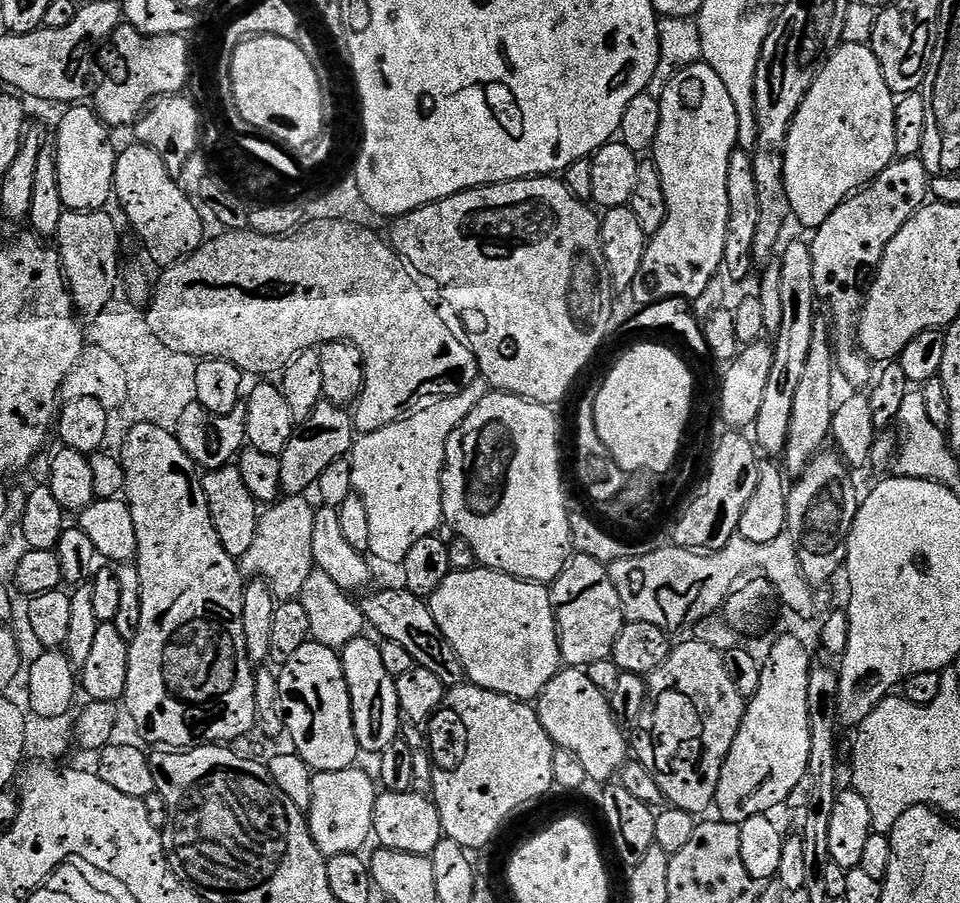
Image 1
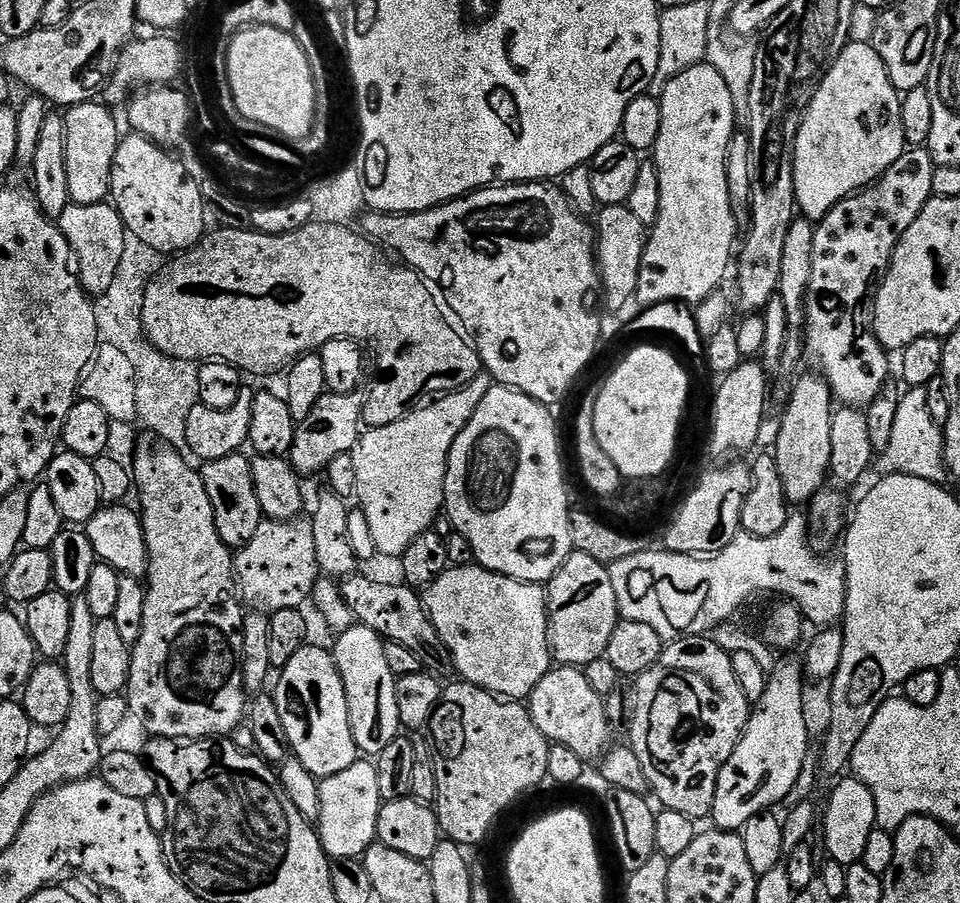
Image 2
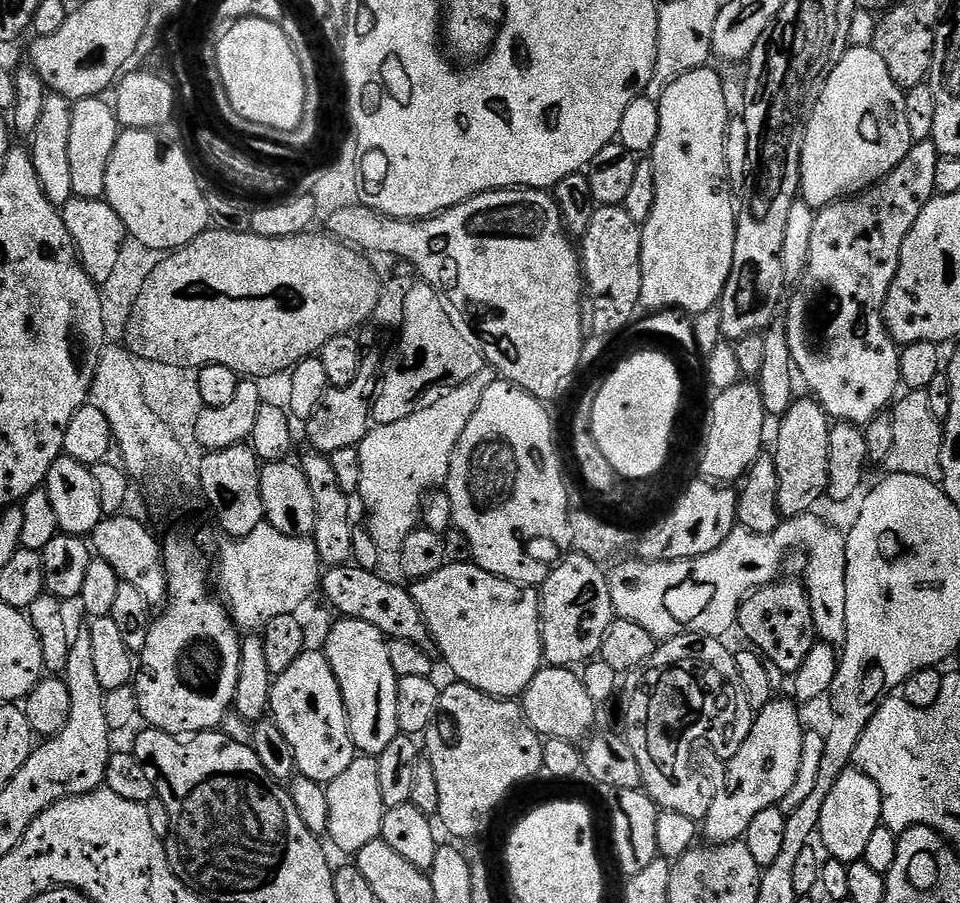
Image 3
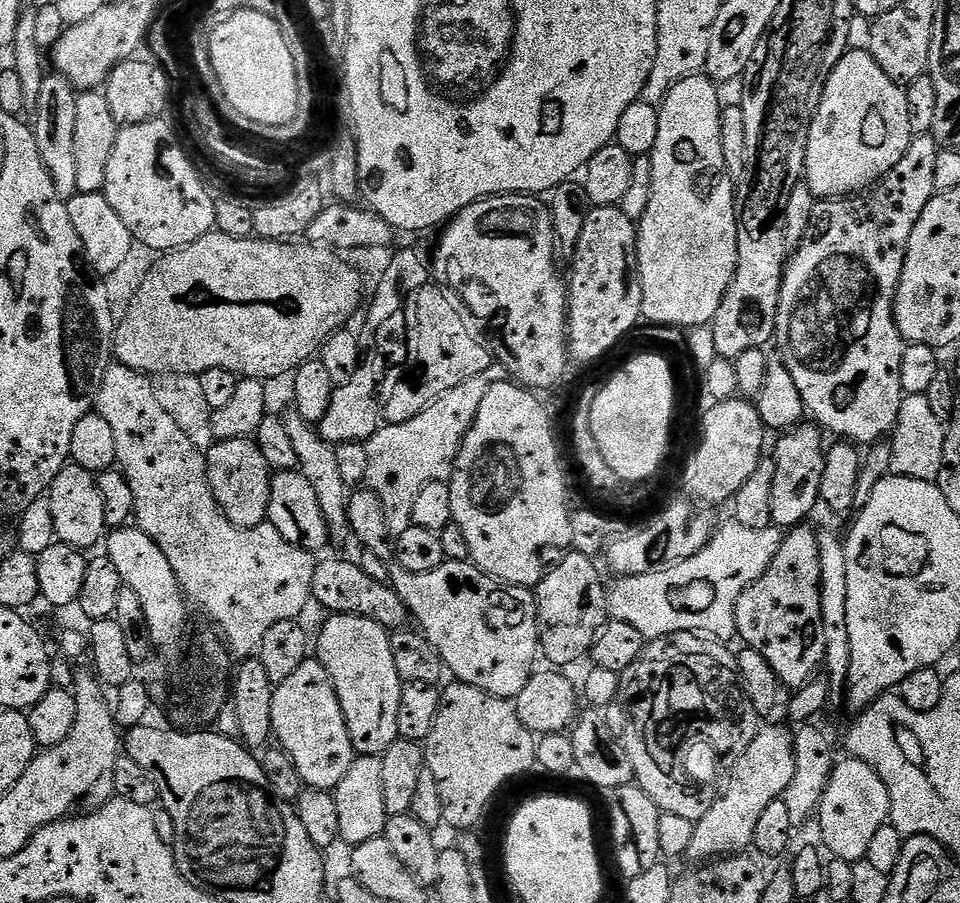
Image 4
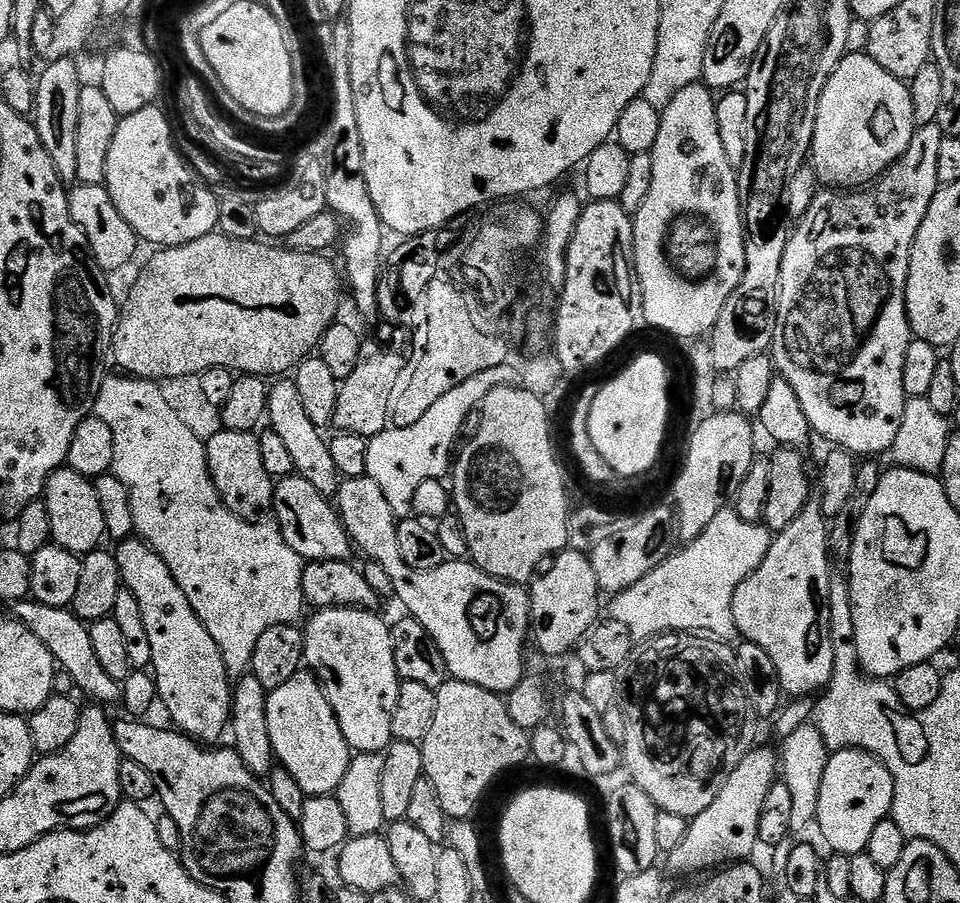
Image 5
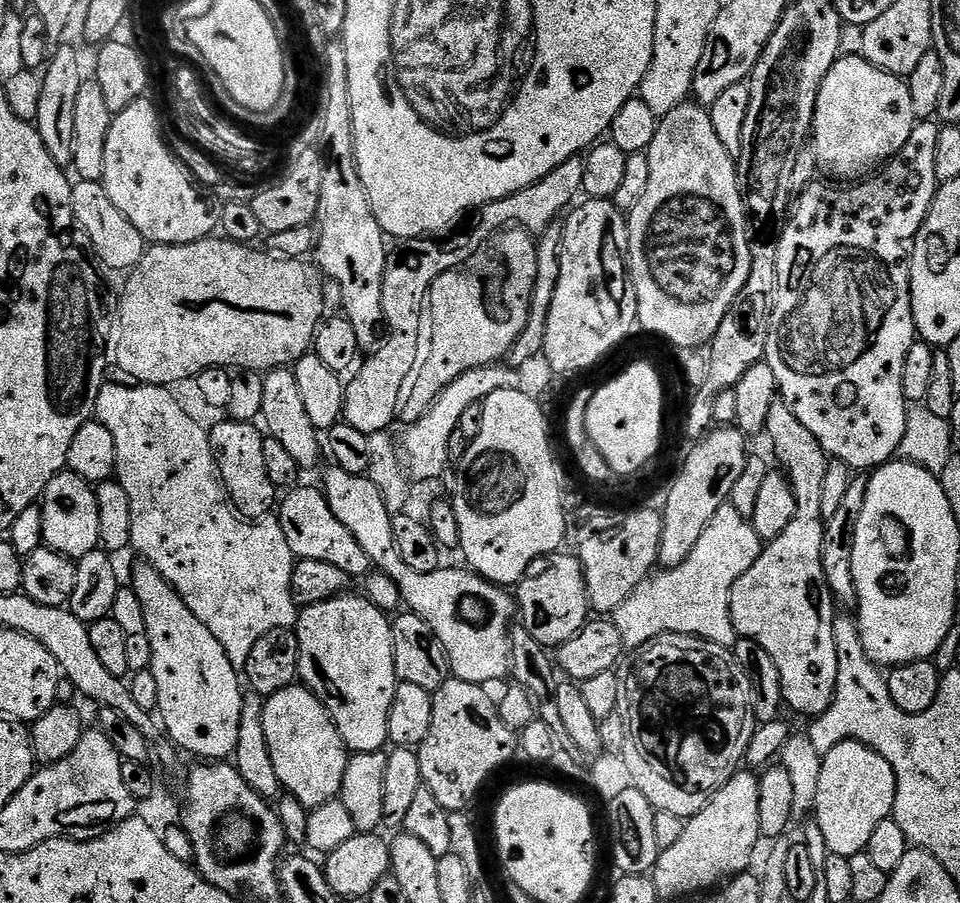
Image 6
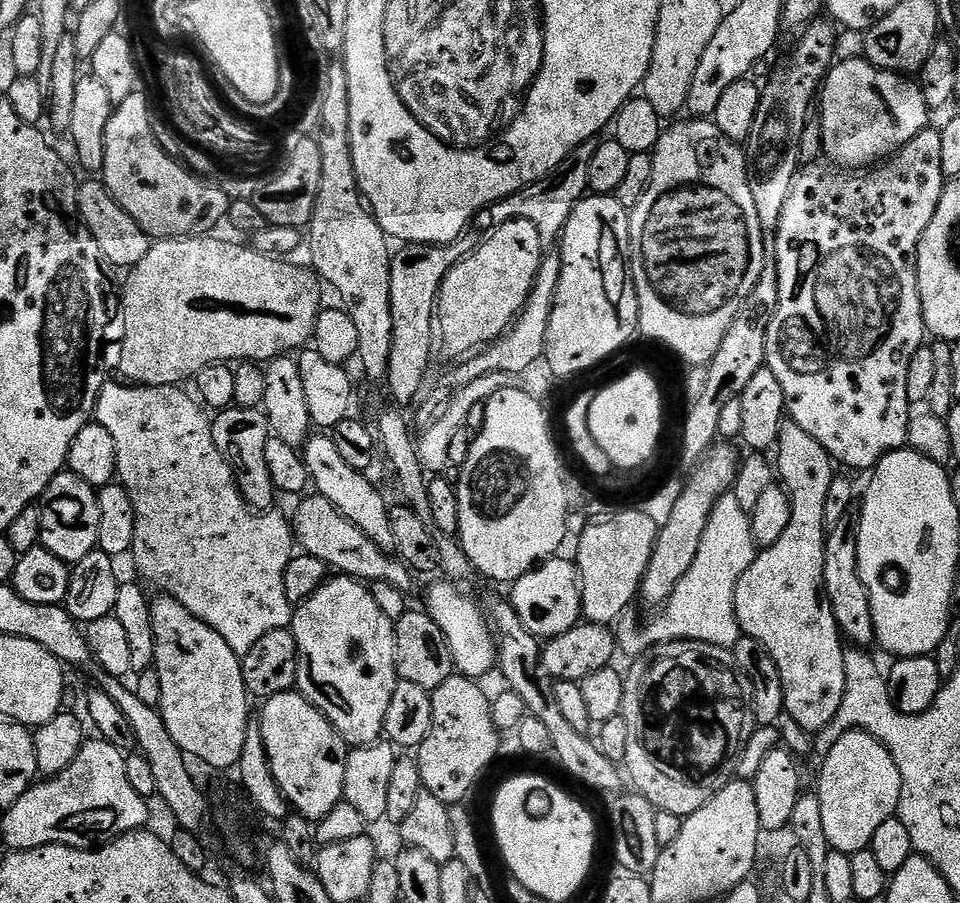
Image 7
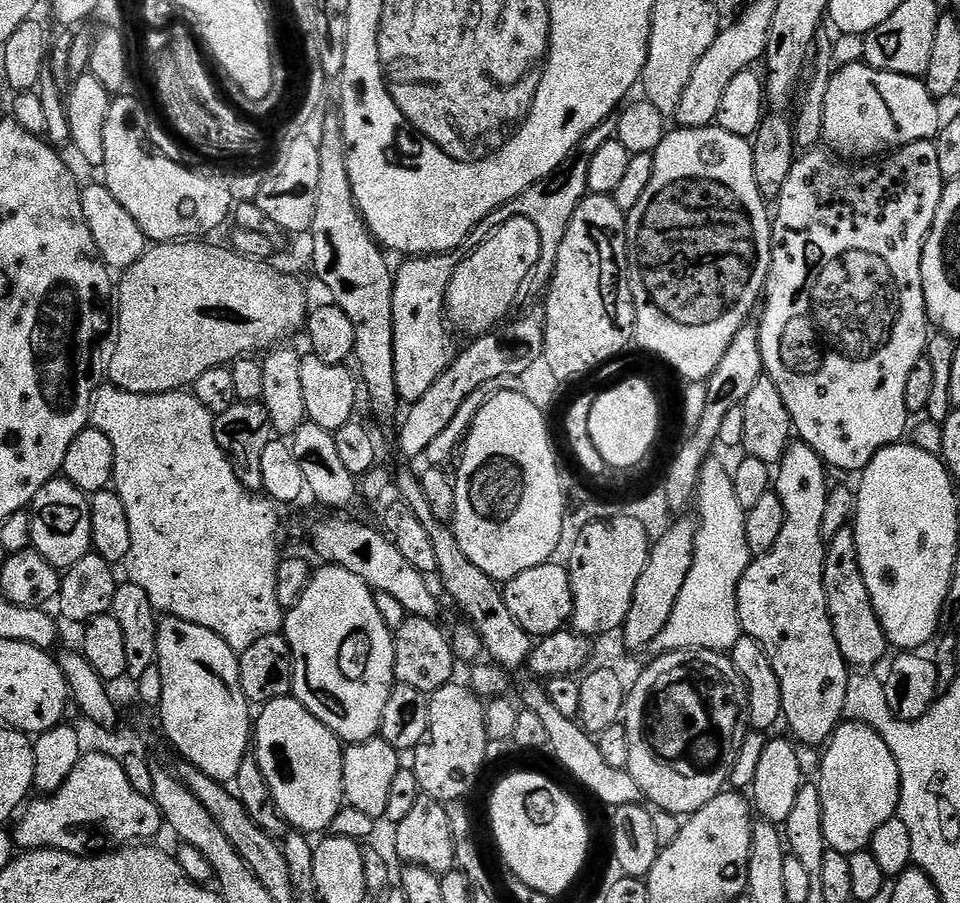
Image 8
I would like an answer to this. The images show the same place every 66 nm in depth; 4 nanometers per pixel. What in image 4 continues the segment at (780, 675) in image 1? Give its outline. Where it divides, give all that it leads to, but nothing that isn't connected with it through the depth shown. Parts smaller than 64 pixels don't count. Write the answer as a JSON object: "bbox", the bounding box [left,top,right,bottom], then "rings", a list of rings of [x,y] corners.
{"bbox":[686,724,795,862],"rings":[[[776,724],[770,725],[769,728],[761,727],[750,742],[750,746],[746,746],[746,750],[739,753],[735,760],[736,765],[732,768],[732,777],[729,778],[724,793],[720,797],[717,795],[712,800],[710,810],[706,810],[702,819],[695,821],[694,838],[690,838],[690,846],[686,853],[687,859],[696,860],[692,862],[707,862],[713,858],[740,854],[747,849],[744,847],[752,844],[754,826],[758,824],[758,817],[762,814],[762,810],[766,810],[766,806],[770,806],[770,802],[781,799],[787,787],[790,786],[795,768],[793,733],[779,728]]]}

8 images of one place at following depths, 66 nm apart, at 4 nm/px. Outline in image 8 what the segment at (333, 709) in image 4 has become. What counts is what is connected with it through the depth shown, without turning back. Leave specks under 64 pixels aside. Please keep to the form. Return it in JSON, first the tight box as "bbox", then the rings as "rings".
{"bbox":[254,696,345,833],"rings":[[[283,696],[259,709],[254,720],[254,755],[270,786],[270,794],[274,794],[274,802],[281,816],[295,831],[327,833],[340,809],[345,807],[342,778],[344,749],[340,737],[335,736],[314,714],[310,714],[302,701],[292,696]]]}

